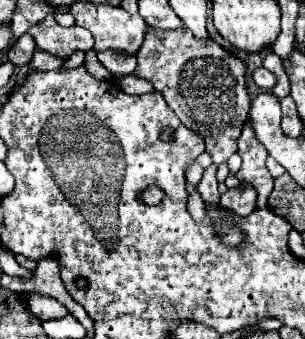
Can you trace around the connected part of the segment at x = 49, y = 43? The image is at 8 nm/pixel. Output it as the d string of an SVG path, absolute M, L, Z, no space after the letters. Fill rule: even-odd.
M48 16L48 20L34 24L28 34L36 40L36 46L42 50L48 50L60 58L68 58L74 50L88 52L94 44L92 34L86 28L70 26L62 28L56 24L54 16Z

